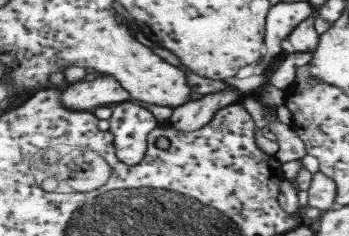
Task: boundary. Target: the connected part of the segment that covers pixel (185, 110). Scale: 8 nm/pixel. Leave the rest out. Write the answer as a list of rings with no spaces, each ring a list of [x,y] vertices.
[[[231,89],[204,94],[199,99],[189,100],[181,106],[172,108],[167,121],[180,131],[197,130],[211,120],[217,109],[238,102],[240,95]]]

